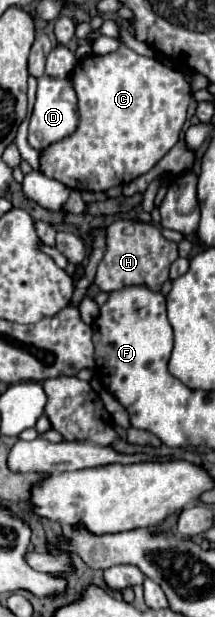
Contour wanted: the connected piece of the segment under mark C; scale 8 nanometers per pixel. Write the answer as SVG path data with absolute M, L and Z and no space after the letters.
M120 43L120 47L110 55L98 55L98 63L96 55L80 59L70 79L78 97L80 123L74 135L68 135L40 151L40 171L46 177L76 191L106 191L148 173L176 145L192 97L190 83L180 71L174 71L152 57L142 57Z

